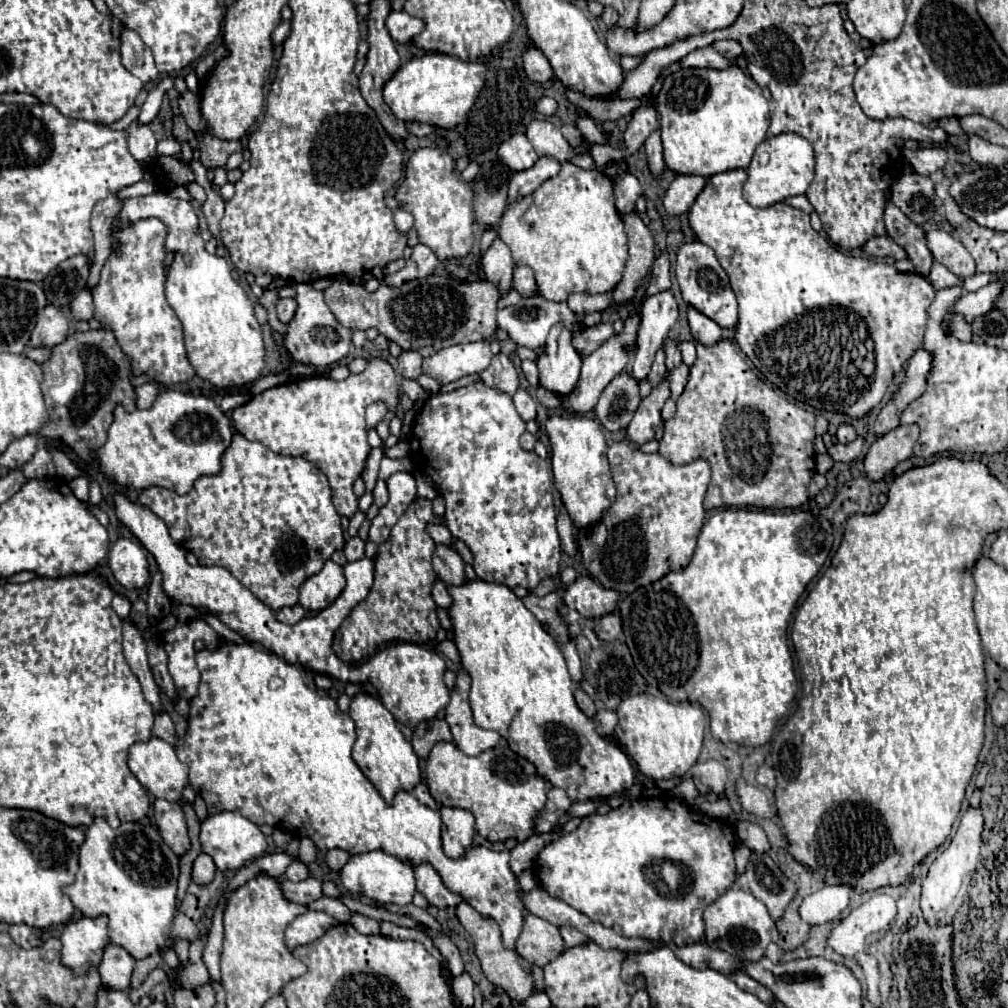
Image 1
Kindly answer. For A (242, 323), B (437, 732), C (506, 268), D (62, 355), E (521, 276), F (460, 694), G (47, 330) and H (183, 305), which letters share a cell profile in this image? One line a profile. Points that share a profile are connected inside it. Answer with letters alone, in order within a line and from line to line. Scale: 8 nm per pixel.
A H
B
C
D
E
F
G

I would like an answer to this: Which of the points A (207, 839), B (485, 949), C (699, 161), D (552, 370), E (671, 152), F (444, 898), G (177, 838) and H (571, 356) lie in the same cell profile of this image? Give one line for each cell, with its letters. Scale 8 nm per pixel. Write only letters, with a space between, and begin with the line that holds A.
A
B
C E
D H
F
G

